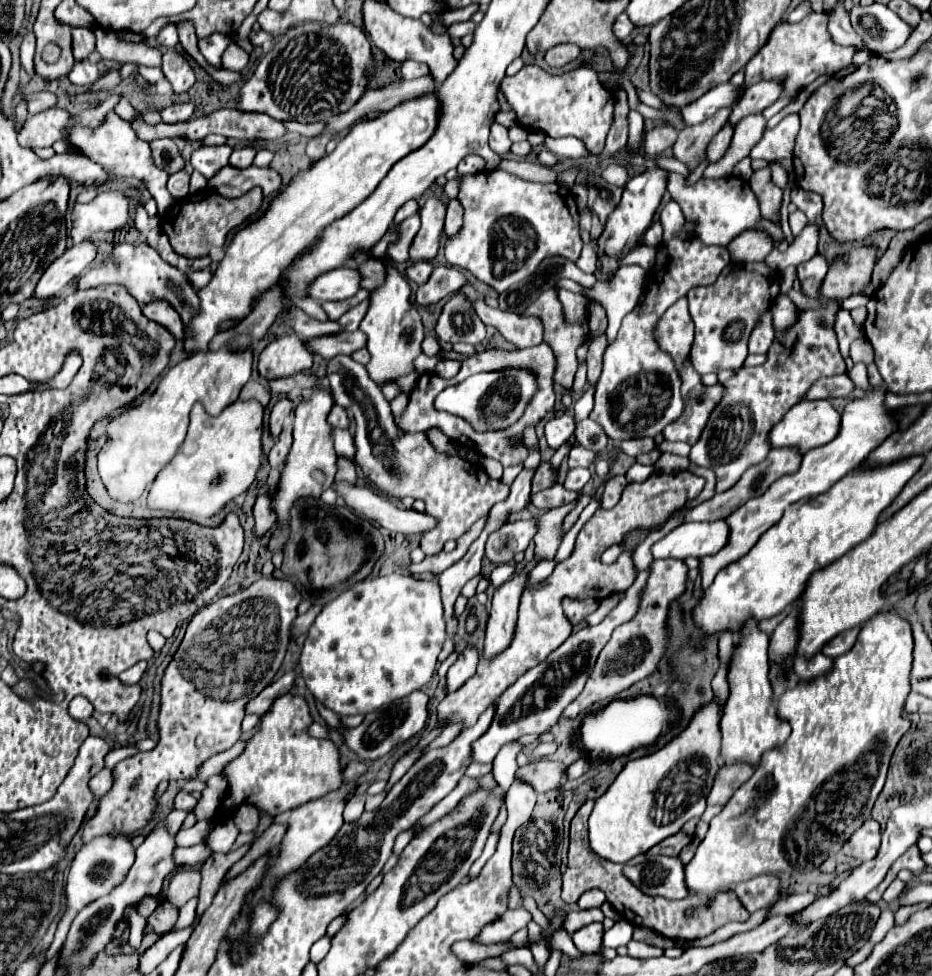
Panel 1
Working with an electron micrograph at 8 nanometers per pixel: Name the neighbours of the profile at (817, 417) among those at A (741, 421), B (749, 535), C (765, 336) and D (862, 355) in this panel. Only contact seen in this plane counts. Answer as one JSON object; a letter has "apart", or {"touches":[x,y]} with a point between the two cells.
{"A":{"touches":[779,421]},"B":{"touches":[830,440]},"C":"apart","D":"apart"}

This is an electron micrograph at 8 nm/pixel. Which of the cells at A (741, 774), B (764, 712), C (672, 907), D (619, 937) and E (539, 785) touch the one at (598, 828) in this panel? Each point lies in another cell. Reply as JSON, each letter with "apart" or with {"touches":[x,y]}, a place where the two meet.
{"A":{"touches":[711,785]},"B":{"touches":[721,734]},"C":{"touches":[602,857]},"D":"apart","E":"apart"}

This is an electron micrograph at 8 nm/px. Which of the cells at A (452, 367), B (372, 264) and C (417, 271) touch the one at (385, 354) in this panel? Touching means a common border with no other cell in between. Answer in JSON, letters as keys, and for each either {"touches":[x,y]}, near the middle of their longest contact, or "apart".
{"A":"apart","B":{"touches":[384,278]},"C":{"touches":[407,279]}}

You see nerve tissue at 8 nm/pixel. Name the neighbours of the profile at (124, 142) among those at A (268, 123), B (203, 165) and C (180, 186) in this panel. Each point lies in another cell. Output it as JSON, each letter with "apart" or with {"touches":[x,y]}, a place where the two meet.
{"A":{"touches":[136,136]},"B":"apart","C":{"touches":[168,189]}}

